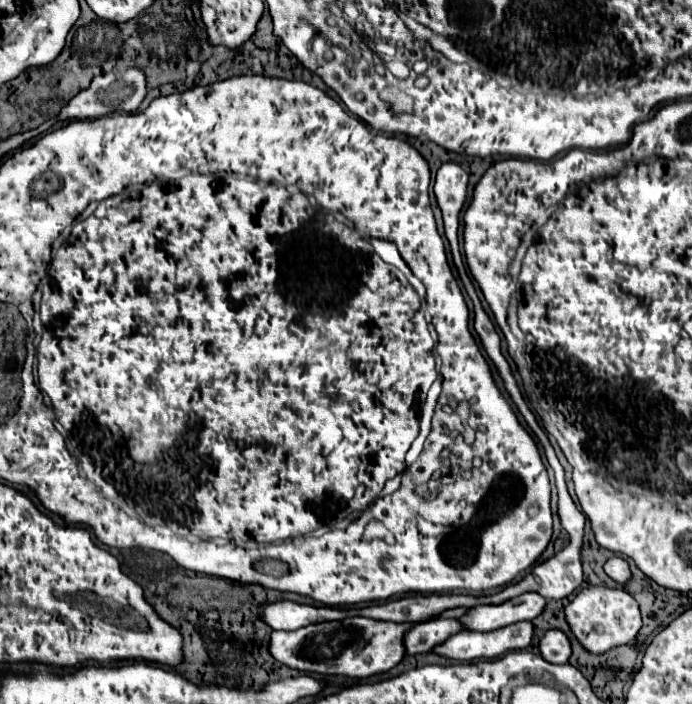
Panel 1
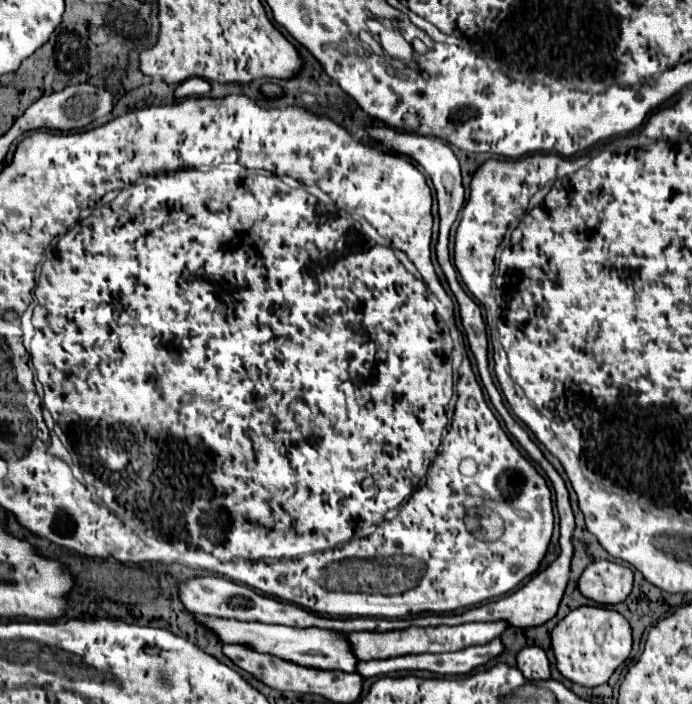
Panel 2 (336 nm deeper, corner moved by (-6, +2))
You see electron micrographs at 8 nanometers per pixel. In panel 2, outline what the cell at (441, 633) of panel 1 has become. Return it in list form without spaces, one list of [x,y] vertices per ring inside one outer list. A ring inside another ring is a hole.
[[[190,613],[200,625],[206,629],[212,629],[216,637],[220,637],[222,643],[236,643],[236,645],[248,645],[250,649],[256,649],[258,653],[280,657],[284,661],[292,661],[296,665],[312,667],[312,669],[328,669],[328,671],[344,671],[352,673],[356,669],[356,657],[352,655],[352,649],[344,637],[344,633],[336,631],[326,631],[318,627],[308,627],[308,629],[296,629],[296,627],[286,627],[286,625],[264,625],[258,621],[232,621],[232,619],[220,619],[220,617],[208,617],[208,615],[198,615]]]

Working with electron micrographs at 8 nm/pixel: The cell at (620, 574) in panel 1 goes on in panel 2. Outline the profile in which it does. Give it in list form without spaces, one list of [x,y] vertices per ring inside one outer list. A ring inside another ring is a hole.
[[[596,561],[582,571],[578,591],[598,605],[618,605],[630,595],[632,581],[628,567],[612,561]]]

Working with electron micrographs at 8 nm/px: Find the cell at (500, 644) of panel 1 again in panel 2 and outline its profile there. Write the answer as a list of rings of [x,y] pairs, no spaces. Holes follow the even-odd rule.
[[[494,639],[486,645],[476,645],[476,647],[466,647],[454,653],[442,653],[442,655],[404,655],[404,657],[392,657],[392,659],[384,659],[384,661],[364,661],[358,663],[356,673],[362,673],[364,679],[370,677],[382,677],[382,675],[390,675],[390,673],[398,673],[398,671],[430,671],[436,675],[466,675],[470,671],[474,671],[476,667],[486,665],[490,659],[494,659],[496,655],[502,653],[502,641]]]

